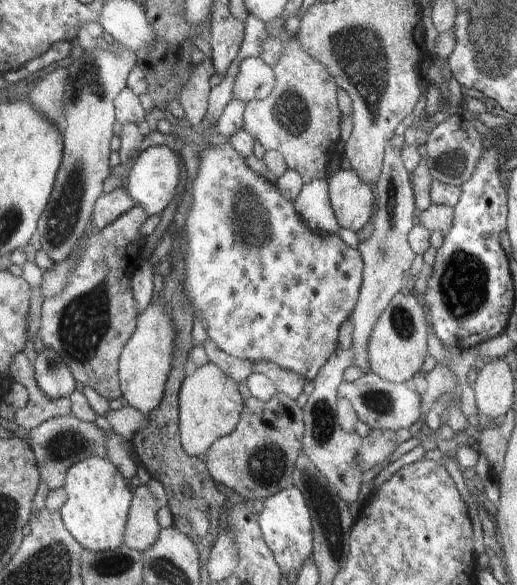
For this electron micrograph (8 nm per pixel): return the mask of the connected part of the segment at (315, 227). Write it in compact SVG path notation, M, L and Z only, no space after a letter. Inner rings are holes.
M326 177L315 178L309 184L304 184L293 206L311 232L331 236L339 234L340 226L331 208Z

